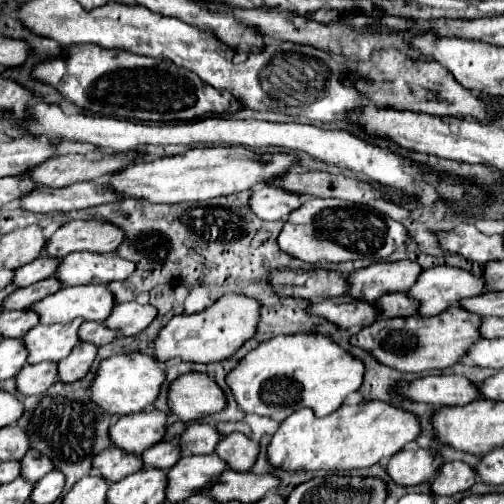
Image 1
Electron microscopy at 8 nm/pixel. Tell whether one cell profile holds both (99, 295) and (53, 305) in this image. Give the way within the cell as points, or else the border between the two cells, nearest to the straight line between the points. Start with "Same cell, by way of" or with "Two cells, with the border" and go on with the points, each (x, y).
Same cell, by way of (63, 307)

